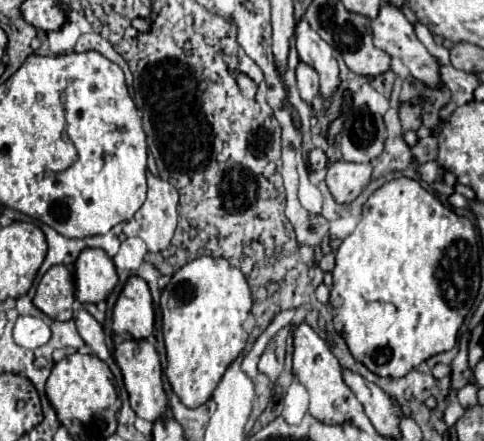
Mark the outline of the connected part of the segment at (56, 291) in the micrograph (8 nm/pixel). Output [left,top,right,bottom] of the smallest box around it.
[33,266,75,320]

